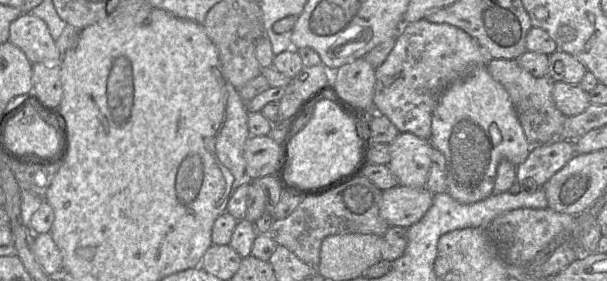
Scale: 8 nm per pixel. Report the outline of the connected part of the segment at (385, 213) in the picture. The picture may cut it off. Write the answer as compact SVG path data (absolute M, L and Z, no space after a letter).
M398 185L382 191L380 215L389 226L410 227L431 207L434 193L426 187Z

